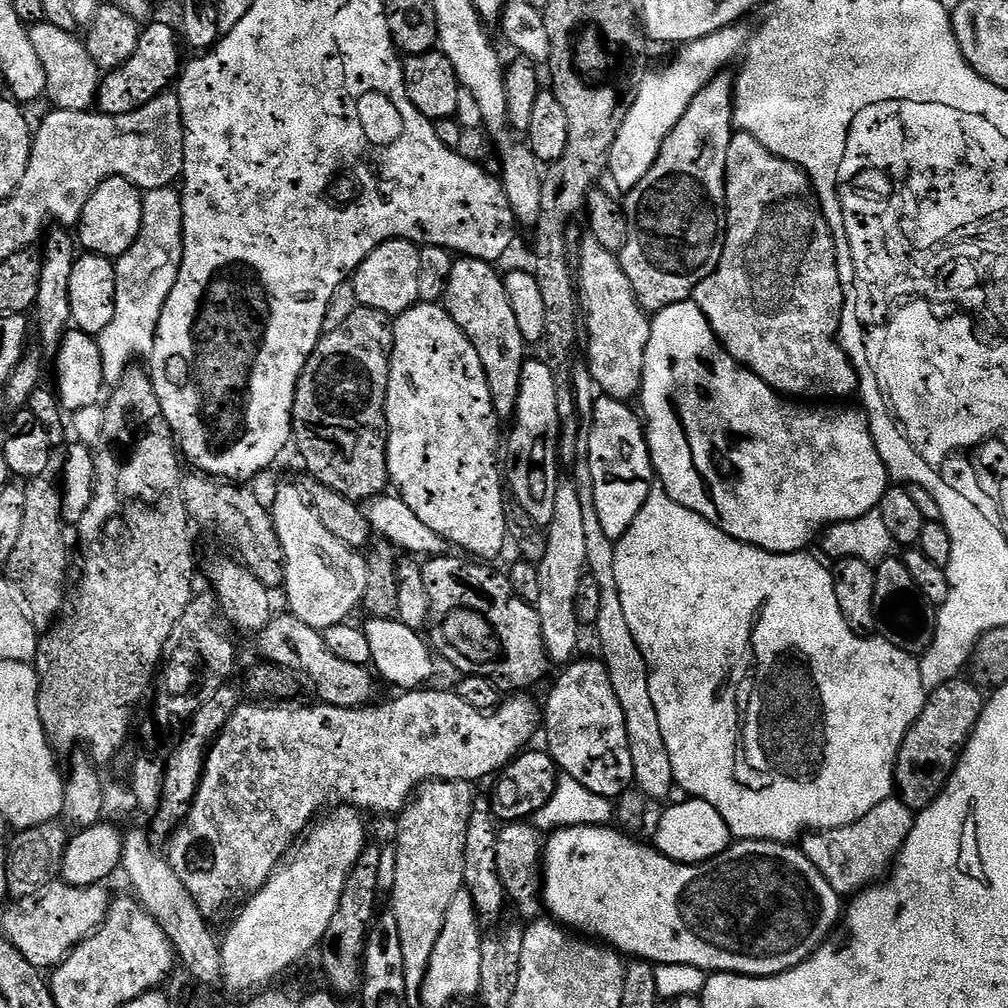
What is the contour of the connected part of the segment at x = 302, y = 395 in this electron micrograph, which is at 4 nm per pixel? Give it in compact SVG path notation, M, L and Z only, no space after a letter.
M357 306L338 330L320 337L296 387L294 448L296 444L313 481L355 502L381 495L390 484L384 407L392 365L392 325L386 314Z

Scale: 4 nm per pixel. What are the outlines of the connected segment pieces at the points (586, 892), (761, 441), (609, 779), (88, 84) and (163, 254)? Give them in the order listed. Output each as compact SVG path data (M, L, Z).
M580 825L574 828L559 828L553 831L547 837L546 843L543 845L542 857L542 904L546 909L547 915L551 917L555 923L561 926L567 926L573 933L583 934L585 937L591 938L596 942L603 942L607 947L623 954L628 958L635 958L637 960L644 960L655 966L657 964L685 964L686 966L698 966L705 972L705 974L715 974L718 972L735 972L737 976L777 976L783 972L788 972L792 968L803 962L809 960L818 949L824 944L824 941L836 931L838 925L842 920L842 899L841 893L834 890L834 886L830 886L830 882L826 882L826 878L822 878L822 874L818 870L818 866L814 866L814 862L810 862L810 858L806 858L806 854L799 847L793 846L788 842L781 842L778 840L741 840L733 843L727 848L721 856L714 857L713 860L707 860L704 864L679 864L676 860L671 860L670 857L662 855L659 848L653 846L651 843L639 844L636 840L628 835L625 831L617 830L615 832L612 826L591 827L588 825Z
M691 299L683 300L678 302L674 306L666 306L660 312L655 313L651 317L652 329L650 330L650 342L646 346L646 362L644 363L644 377L640 383L640 391L638 393L638 401L644 407L644 412L642 411L642 420L646 425L646 439L648 441L648 453L652 455L652 467L654 469L655 475L658 477L659 487L663 488L664 491L670 494L670 498L674 498L674 502L678 502L682 506L686 506L690 510L694 510L694 514L702 514L702 518L706 518L706 522L710 522L714 526L718 526L726 534L730 534L730 538L734 538L738 542L743 544L749 544L755 548L761 548L767 552L803 552L809 546L808 543L812 539L819 537L821 533L825 530L831 529L833 526L844 526L847 520L860 520L863 518L867 512L875 513L880 507L880 500L888 493L890 487L890 477L886 466L882 462L882 454L878 454L878 446L874 442L872 437L872 431L868 425L868 417L859 407L856 408L840 408L844 406L832 406L836 408L820 408L824 406L808 406L812 408L803 408L803 403L793 402L791 399L785 398L781 393L778 393L769 386L766 381L762 378L758 378L752 371L748 368L743 368L736 359L733 358L730 353L723 348L720 344L719 338L712 333L712 327L710 322L706 318L706 314L702 314L702 310L695 302Z
M599 659L580 660L569 663L548 692L548 701L542 704L542 732L548 735L546 751L559 771L577 779L587 790L615 801L634 784L634 762L630 762L630 742L626 734L626 718L618 698L614 698L614 686L610 686L608 671Z
M46 22L35 23L30 29L32 45L44 65L47 76L47 99L59 111L89 111L95 105L96 92L100 86L102 74L93 59L90 58L87 45L78 36Z
M172 186L166 188L147 189L143 193L143 220L139 236L130 250L117 257L115 261L115 314L100 336L96 338L99 353L102 355L102 370L105 385L115 387L124 373L135 361L133 358L149 357L153 350L157 324L161 318L166 301L174 283L181 273L182 258L184 257L184 215L181 206L182 194Z

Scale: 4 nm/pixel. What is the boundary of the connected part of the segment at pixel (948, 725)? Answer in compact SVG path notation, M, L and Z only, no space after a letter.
M968 678L946 682L946 686L930 693L922 714L910 726L896 759L894 792L913 814L931 806L944 792L984 709L986 696L979 691L983 692Z

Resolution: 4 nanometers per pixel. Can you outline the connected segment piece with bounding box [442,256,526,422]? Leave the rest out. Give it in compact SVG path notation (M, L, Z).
M473 256L457 259L450 270L450 282L442 304L466 338L470 338L474 350L478 350L497 417L504 422L511 421L518 406L526 343L511 308L505 277L489 261Z

